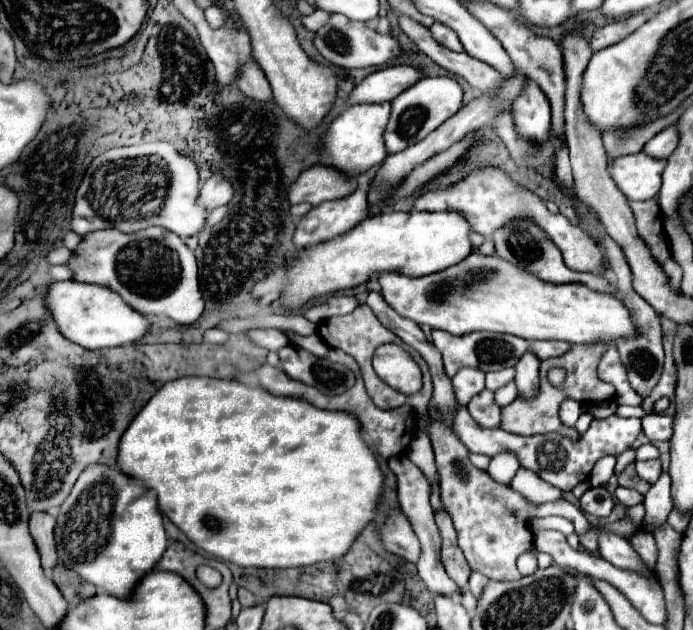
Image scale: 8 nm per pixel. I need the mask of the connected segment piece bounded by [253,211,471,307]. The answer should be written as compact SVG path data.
M383 211L375 219L363 219L343 237L309 247L295 265L281 267L267 275L263 283L253 287L253 297L261 299L267 293L277 291L277 301L287 307L297 307L311 297L339 291L345 287L357 287L381 271L397 271L407 277L423 277L443 271L471 253L469 241L471 225L461 213L441 211L441 213L395 213Z

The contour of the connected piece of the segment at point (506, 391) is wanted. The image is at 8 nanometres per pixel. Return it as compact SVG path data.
M514 380L496 391L494 395L498 406L504 407L505 405L511 403L518 396L517 387Z

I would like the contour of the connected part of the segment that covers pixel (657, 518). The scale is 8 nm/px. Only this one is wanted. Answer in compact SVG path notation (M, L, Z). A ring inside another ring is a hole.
M663 473L657 482L647 491L645 495L645 519L643 529L655 529L667 521L673 499L671 499L671 478L669 473Z

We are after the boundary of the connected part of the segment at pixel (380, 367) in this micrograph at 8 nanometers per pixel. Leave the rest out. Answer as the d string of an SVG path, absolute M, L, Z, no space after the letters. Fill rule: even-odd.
M395 343L379 346L373 356L375 373L403 395L413 395L423 387L421 369L415 359Z

